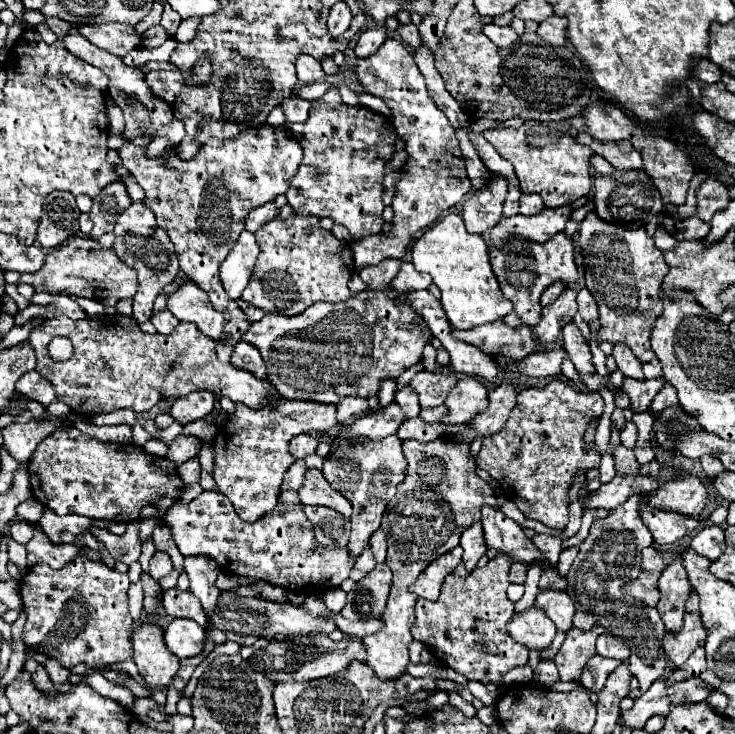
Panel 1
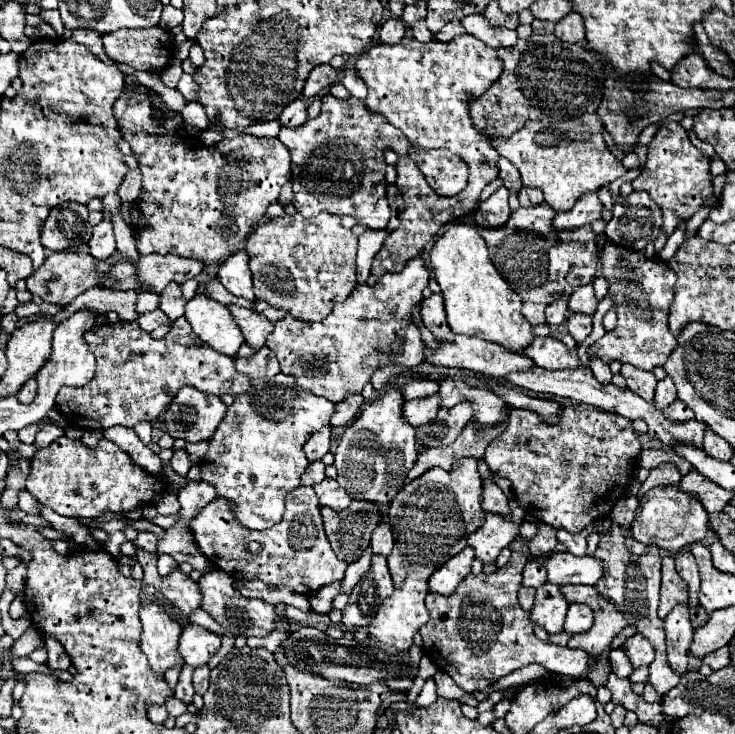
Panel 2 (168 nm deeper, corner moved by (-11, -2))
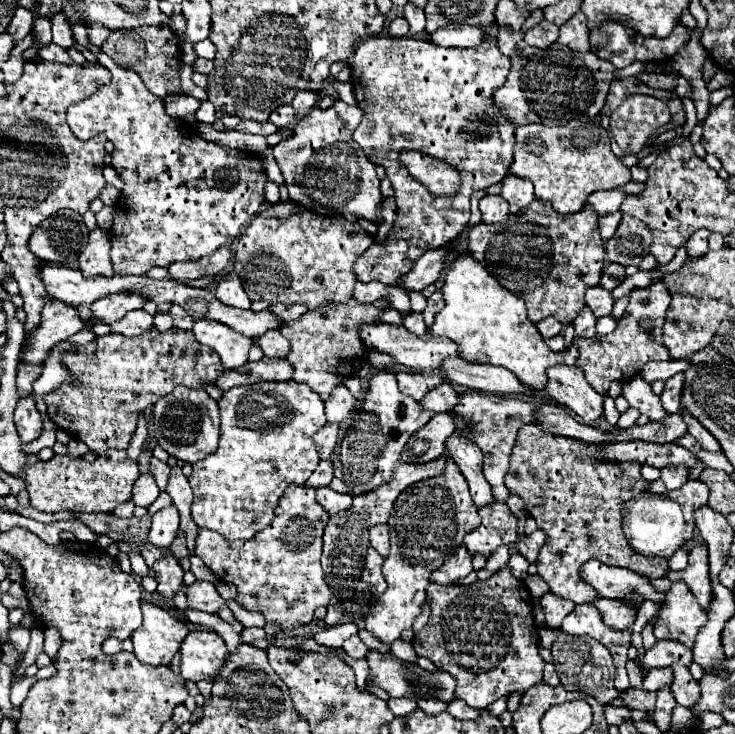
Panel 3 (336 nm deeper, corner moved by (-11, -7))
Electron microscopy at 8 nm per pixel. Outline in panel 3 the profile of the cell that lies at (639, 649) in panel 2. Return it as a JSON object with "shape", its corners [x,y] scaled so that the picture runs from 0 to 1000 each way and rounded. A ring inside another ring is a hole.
{"shape":[[[894,873],[872,895],[872,911],[913,909],[916,903],[929,903],[929,906],[937,909],[940,901],[943,901],[940,884],[929,881],[927,876],[918,876],[918,873]]]}

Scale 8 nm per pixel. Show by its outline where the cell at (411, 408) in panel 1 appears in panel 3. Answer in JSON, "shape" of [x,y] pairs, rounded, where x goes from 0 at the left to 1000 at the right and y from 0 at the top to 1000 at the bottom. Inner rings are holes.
{"shape":[[[551,505],[540,508],[540,519],[543,519],[543,533],[559,538],[565,546],[573,546],[578,535],[603,522],[603,516],[589,508],[551,508]]]}

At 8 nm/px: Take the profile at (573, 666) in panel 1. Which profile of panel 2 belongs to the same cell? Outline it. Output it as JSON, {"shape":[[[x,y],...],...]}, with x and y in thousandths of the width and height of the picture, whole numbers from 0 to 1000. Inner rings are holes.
{"shape":[[[765,797],[761,802],[769,812],[774,812],[777,820],[793,820],[810,834],[810,850],[801,861],[777,866],[771,881],[790,884],[801,891],[818,891],[820,886],[831,886],[831,872],[853,853],[853,845],[848,837],[837,828],[837,823],[807,804],[801,797]]]}

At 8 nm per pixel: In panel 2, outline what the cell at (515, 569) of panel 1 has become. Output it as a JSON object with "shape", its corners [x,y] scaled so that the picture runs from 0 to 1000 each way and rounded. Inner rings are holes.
{"shape":[[[720,763],[714,777],[712,777],[712,798],[722,798],[722,801],[733,801],[744,793],[744,777],[741,771],[736,771],[731,763]]]}

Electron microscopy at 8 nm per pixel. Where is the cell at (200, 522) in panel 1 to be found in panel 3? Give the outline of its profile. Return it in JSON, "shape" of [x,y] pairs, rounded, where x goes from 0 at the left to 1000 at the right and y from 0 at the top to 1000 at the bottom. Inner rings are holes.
{"shape":[[[415,661],[390,663],[380,683],[371,718],[358,721],[347,734],[312,737],[293,723],[271,721],[265,756],[273,759],[301,792],[322,800],[322,822],[336,832],[355,832],[363,846],[412,851],[426,843],[426,832],[434,824],[448,824],[456,816],[456,802],[445,797],[434,764],[439,718],[448,699],[429,683],[429,666]]]}

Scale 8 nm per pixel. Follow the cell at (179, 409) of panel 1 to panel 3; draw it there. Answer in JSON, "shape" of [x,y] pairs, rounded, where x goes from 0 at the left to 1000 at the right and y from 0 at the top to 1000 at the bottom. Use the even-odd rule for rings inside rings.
{"shape":[[[252,525],[238,527],[230,538],[216,544],[208,554],[208,579],[214,604],[235,623],[265,631],[290,617],[298,604],[298,554],[279,530],[260,530]]]}

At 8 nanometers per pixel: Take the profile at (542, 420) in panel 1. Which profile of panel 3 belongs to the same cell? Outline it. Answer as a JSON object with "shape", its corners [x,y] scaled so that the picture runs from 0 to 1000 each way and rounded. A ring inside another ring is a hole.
{"shape":[[[717,576],[706,584],[703,604],[695,617],[695,636],[687,647],[690,666],[712,680],[717,699],[731,710],[731,718],[744,726],[736,764],[731,764],[733,783],[755,811],[777,816],[780,822],[799,822],[812,813],[812,808],[788,786],[790,770],[801,762],[853,772],[883,786],[902,786],[910,775],[907,762],[875,759],[859,751],[842,718],[848,685],[869,677],[883,661],[869,644],[872,634],[810,631],[810,625],[804,625],[804,614],[815,614],[815,609],[823,606],[741,590],[728,576]]]}

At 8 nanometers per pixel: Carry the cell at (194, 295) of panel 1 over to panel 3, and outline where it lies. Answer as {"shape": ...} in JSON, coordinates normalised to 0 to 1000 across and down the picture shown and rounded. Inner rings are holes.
{"shape":[[[268,435],[263,454],[271,467],[295,478],[306,503],[325,503],[336,495],[336,481],[344,470],[344,462],[314,451],[314,446],[306,440],[293,440],[290,435]]]}

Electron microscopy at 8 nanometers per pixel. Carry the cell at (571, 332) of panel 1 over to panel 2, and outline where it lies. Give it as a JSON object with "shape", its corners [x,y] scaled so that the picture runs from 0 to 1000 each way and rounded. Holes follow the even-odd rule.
{"shape":[[[777,428],[774,431],[771,447],[785,469],[790,469],[804,455],[804,439],[807,439],[807,433],[799,428]]]}

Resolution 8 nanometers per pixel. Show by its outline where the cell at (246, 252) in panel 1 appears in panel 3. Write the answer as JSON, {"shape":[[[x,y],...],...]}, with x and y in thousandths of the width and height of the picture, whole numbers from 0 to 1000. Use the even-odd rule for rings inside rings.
{"shape":[[[314,369],[298,380],[293,402],[298,410],[303,410],[306,416],[314,416],[314,418],[339,421],[339,416],[341,416],[341,407],[336,405],[331,386],[328,386],[325,375],[320,375],[320,369]]]}

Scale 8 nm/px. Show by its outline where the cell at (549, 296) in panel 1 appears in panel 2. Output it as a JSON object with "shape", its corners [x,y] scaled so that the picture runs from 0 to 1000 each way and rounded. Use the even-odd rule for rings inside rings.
{"shape":[[[766,406],[755,409],[755,411],[747,414],[744,422],[741,422],[741,436],[744,436],[744,441],[766,441],[771,431],[774,431],[774,425],[771,425],[771,411],[766,411]]]}

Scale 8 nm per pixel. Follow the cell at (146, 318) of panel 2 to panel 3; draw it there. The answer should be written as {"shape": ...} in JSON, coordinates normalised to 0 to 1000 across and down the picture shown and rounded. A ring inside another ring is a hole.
{"shape":[[[186,421],[186,424],[178,424],[173,426],[167,435],[156,437],[151,443],[151,448],[156,454],[165,454],[165,456],[195,456],[195,451],[203,451],[208,446],[208,429],[203,429],[200,424],[195,421]]]}

